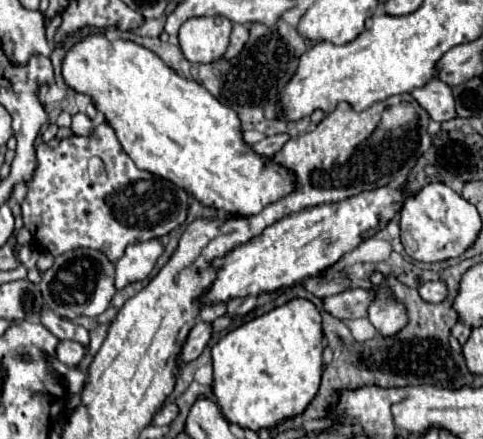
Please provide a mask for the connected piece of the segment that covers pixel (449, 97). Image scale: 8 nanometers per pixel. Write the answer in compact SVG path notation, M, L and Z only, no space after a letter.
M433 78L425 86L413 90L413 98L429 112L431 120L445 122L445 120L451 120L457 116L451 86L447 86L439 78Z

